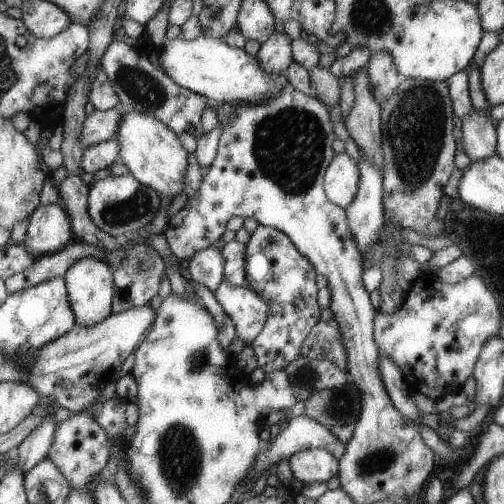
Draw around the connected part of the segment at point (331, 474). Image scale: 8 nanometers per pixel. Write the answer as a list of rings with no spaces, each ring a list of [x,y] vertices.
[[[323,448],[298,450],[290,456],[288,462],[293,478],[304,485],[331,481],[340,472],[339,459]]]

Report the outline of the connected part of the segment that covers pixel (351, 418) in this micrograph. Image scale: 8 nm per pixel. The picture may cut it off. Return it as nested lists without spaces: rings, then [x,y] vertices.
[[[349,380],[346,386],[314,392],[304,401],[304,416],[332,428],[336,425],[355,424],[362,410],[362,392]]]

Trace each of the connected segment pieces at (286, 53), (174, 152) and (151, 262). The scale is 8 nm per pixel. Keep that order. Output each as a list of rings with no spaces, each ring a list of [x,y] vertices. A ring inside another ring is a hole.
[[[277,31],[260,45],[256,56],[263,65],[263,69],[270,74],[283,74],[292,64],[292,43],[288,35],[280,34]]]
[[[132,110],[124,116],[118,137],[122,142],[121,159],[128,165],[132,176],[137,178],[138,182],[156,190],[160,196],[166,198],[174,199],[184,192],[184,176],[189,153],[171,127],[166,126],[155,115]]]
[[[130,246],[126,260],[115,271],[118,296],[115,297],[114,312],[122,314],[130,308],[149,304],[158,294],[165,269],[166,262],[152,246]]]

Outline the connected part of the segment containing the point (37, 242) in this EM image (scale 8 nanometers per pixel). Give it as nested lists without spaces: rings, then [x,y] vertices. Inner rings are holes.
[[[56,202],[41,204],[31,216],[24,244],[36,258],[42,258],[58,253],[75,239],[71,214],[62,202]]]

